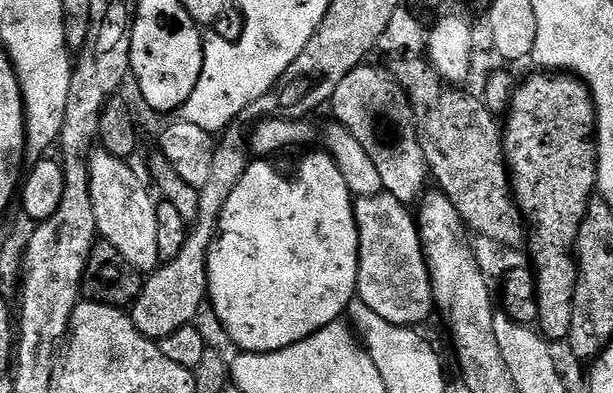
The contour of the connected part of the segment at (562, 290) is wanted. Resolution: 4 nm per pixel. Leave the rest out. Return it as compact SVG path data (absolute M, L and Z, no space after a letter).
M535 71L528 81L520 80L517 88L511 95L511 104L505 110L505 118L501 125L503 135L503 158L507 160L507 171L511 179L511 191L518 205L520 213L523 215L526 232L529 234L529 245L531 241L531 261L533 274L535 276L535 295L539 304L539 320L537 329L548 342L566 342L569 335L569 323L573 319L573 295L575 294L575 284L579 282L579 271L577 268L577 258L573 252L575 240L579 234L581 223L585 219L587 204L591 202L593 194L597 189L597 126L595 123L595 106L592 102L587 86L574 76L568 75L563 71Z

